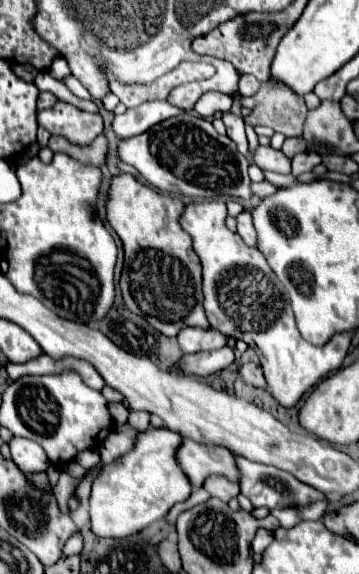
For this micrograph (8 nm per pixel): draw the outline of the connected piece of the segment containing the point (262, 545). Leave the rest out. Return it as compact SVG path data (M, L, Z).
M259 528L257 534L255 534L255 540L253 540L251 548L253 548L255 554L261 554L261 552L263 552L272 541L273 533L269 532L269 530L265 530L265 528Z

